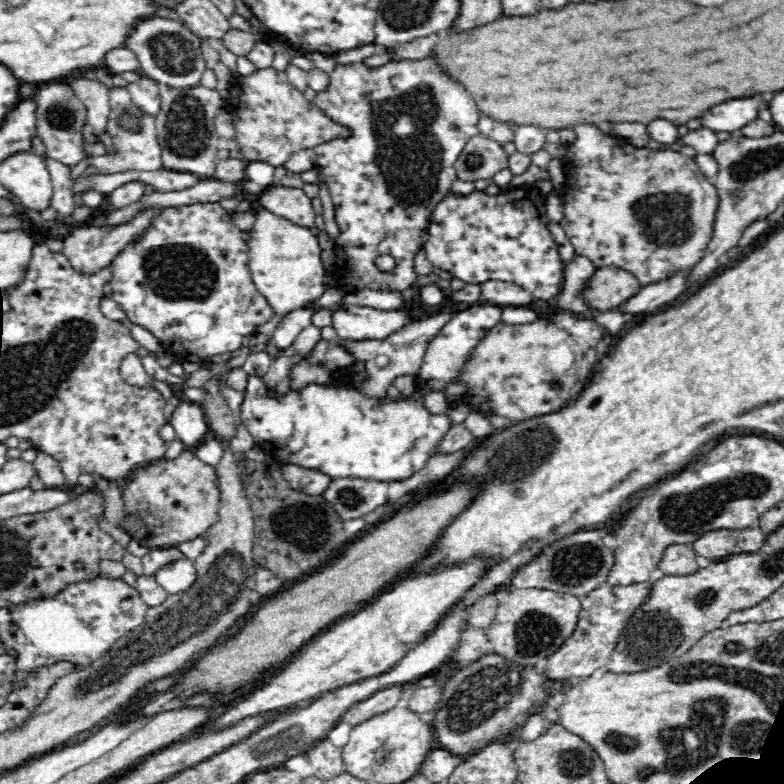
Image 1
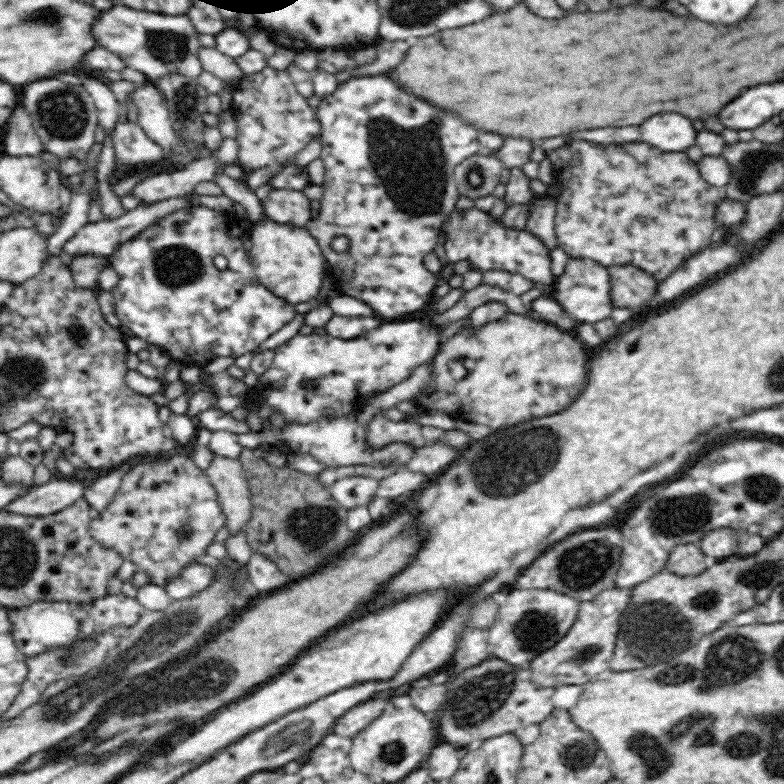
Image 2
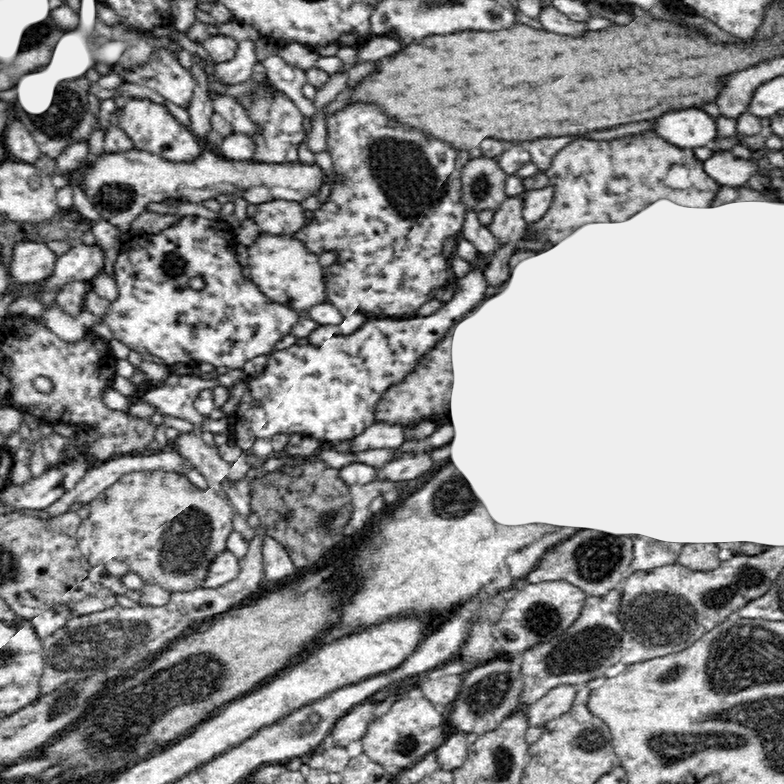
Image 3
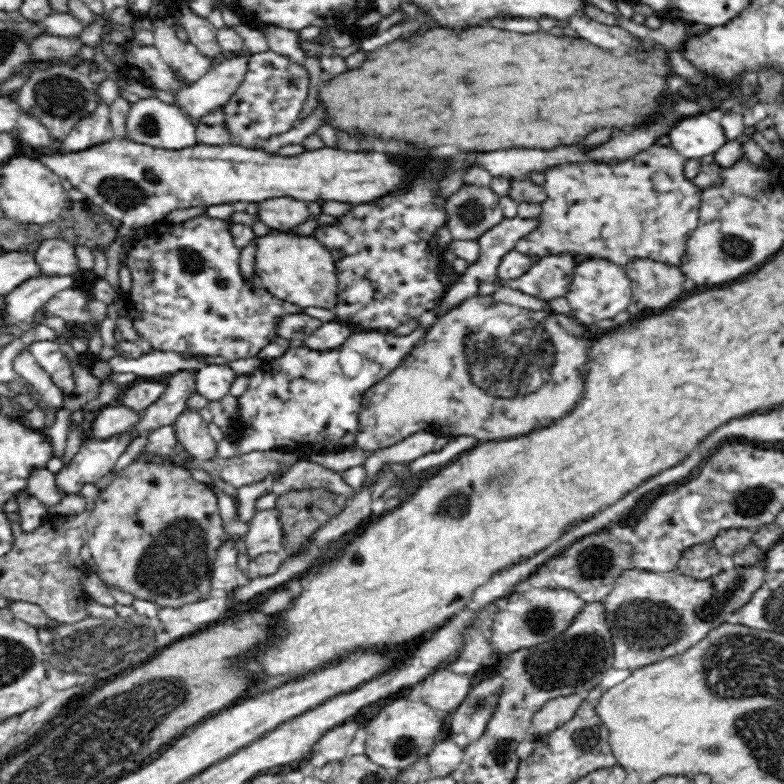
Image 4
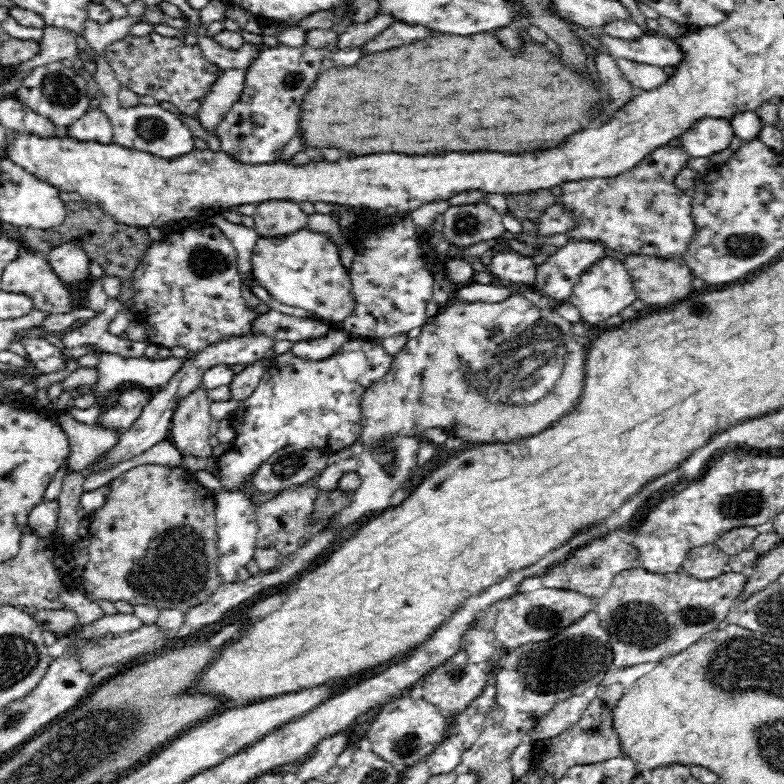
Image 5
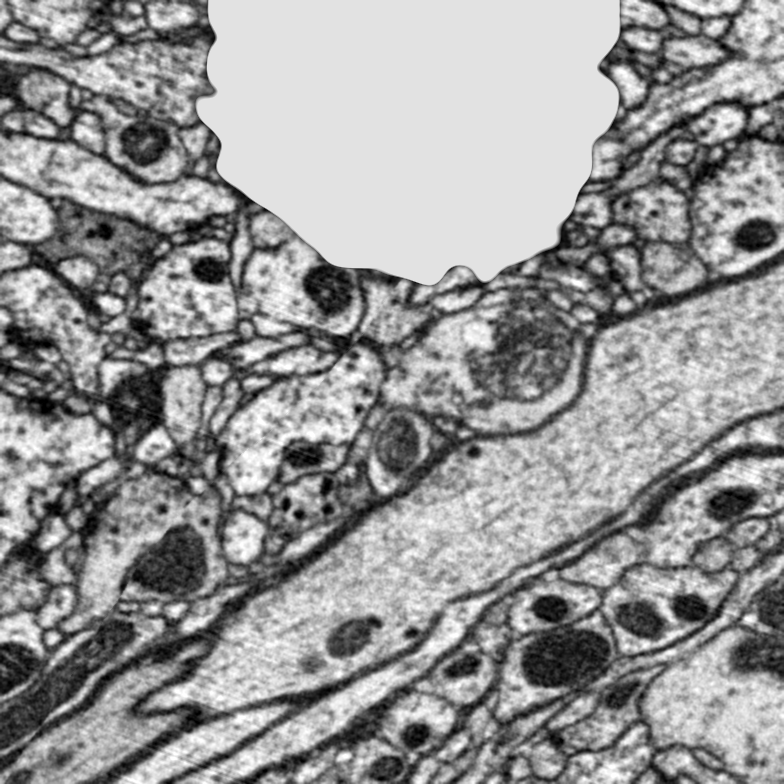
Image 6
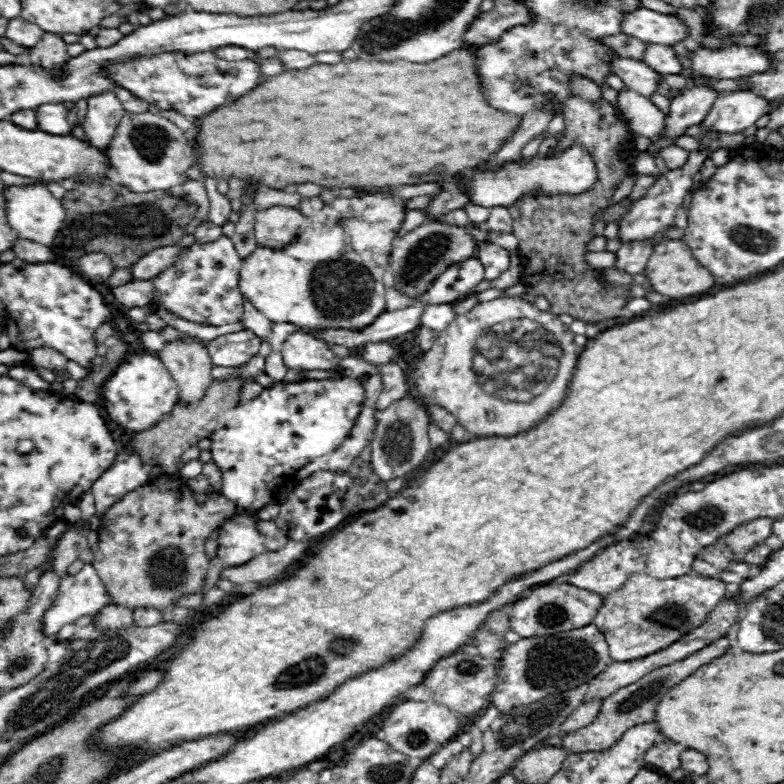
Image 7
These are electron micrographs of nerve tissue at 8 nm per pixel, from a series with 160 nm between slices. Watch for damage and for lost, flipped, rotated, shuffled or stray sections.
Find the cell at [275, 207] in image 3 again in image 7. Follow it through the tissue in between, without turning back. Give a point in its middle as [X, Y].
[277, 226]

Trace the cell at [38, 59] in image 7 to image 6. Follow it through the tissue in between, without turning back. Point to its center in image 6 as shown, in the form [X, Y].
[45, 92]

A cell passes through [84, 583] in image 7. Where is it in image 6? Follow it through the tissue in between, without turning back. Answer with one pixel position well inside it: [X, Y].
[62, 599]

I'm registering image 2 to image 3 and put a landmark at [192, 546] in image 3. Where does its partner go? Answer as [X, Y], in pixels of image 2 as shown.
[186, 553]

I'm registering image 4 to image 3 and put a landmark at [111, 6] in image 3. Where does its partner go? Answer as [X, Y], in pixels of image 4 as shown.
[117, 0]

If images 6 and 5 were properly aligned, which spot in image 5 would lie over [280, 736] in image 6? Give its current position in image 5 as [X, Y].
[275, 743]

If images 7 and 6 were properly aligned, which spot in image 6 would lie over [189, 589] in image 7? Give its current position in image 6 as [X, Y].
[194, 582]

